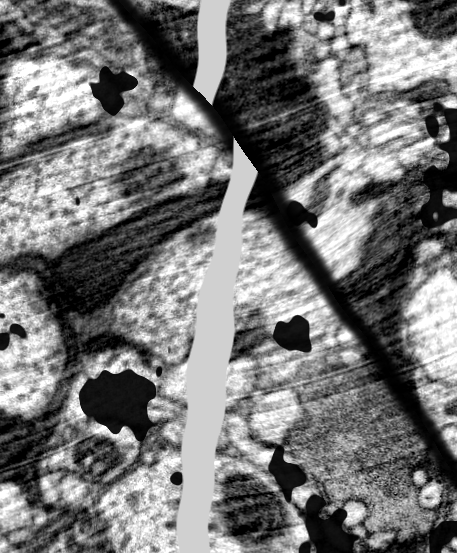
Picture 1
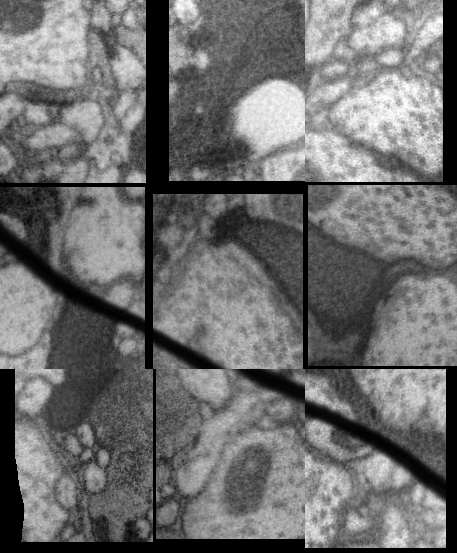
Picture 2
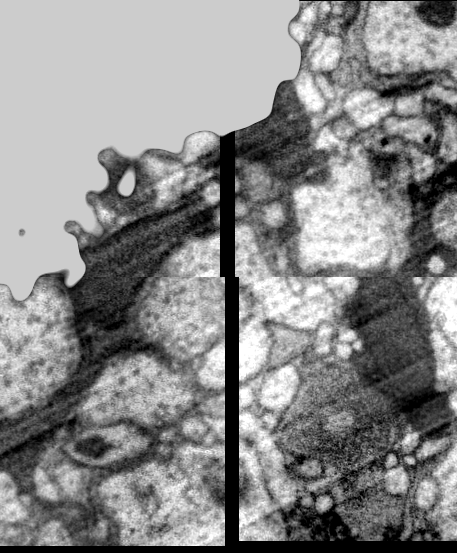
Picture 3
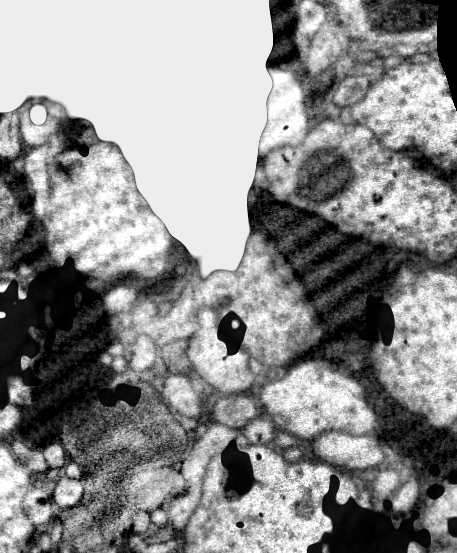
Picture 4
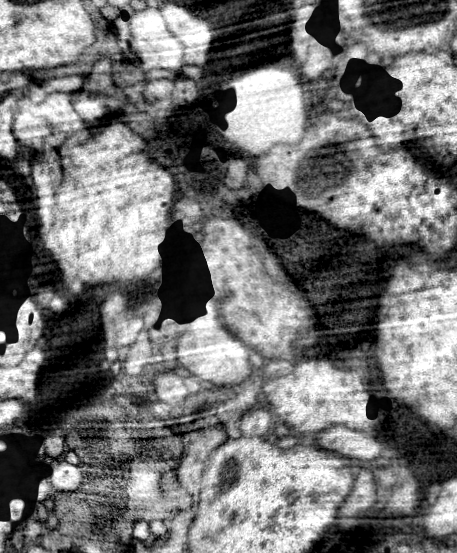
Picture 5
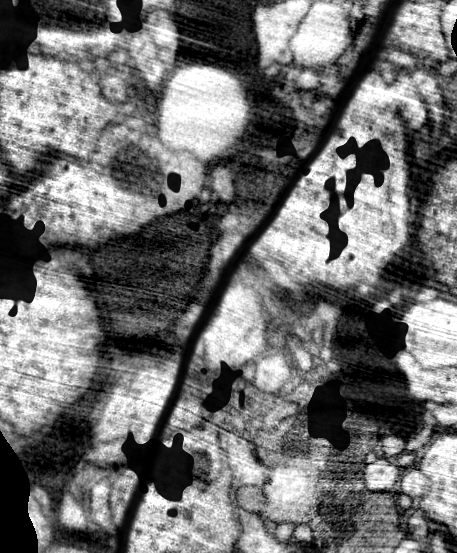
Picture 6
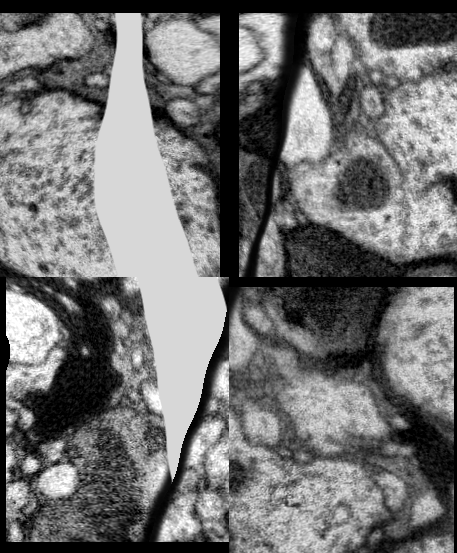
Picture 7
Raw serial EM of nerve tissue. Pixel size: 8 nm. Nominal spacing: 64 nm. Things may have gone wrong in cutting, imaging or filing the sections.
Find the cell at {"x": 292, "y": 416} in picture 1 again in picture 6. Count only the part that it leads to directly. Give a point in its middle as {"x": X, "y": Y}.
{"x": 269, "y": 374}

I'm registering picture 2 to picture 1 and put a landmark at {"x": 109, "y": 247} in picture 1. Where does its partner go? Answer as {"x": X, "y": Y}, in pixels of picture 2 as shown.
{"x": 329, "y": 260}

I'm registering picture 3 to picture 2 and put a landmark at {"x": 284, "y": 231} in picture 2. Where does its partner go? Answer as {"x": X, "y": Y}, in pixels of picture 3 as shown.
{"x": 145, "y": 223}

